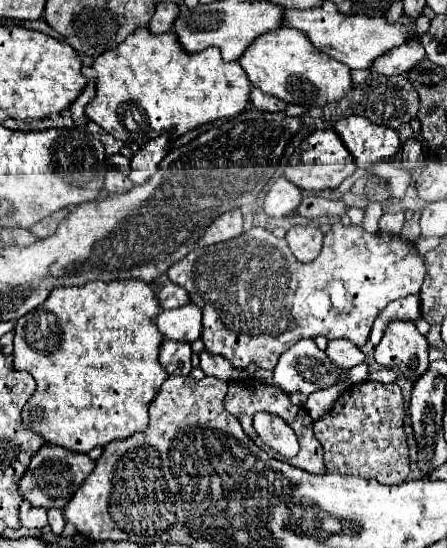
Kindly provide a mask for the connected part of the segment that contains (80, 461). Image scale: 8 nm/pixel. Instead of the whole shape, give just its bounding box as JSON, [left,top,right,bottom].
[18,444,94,510]

